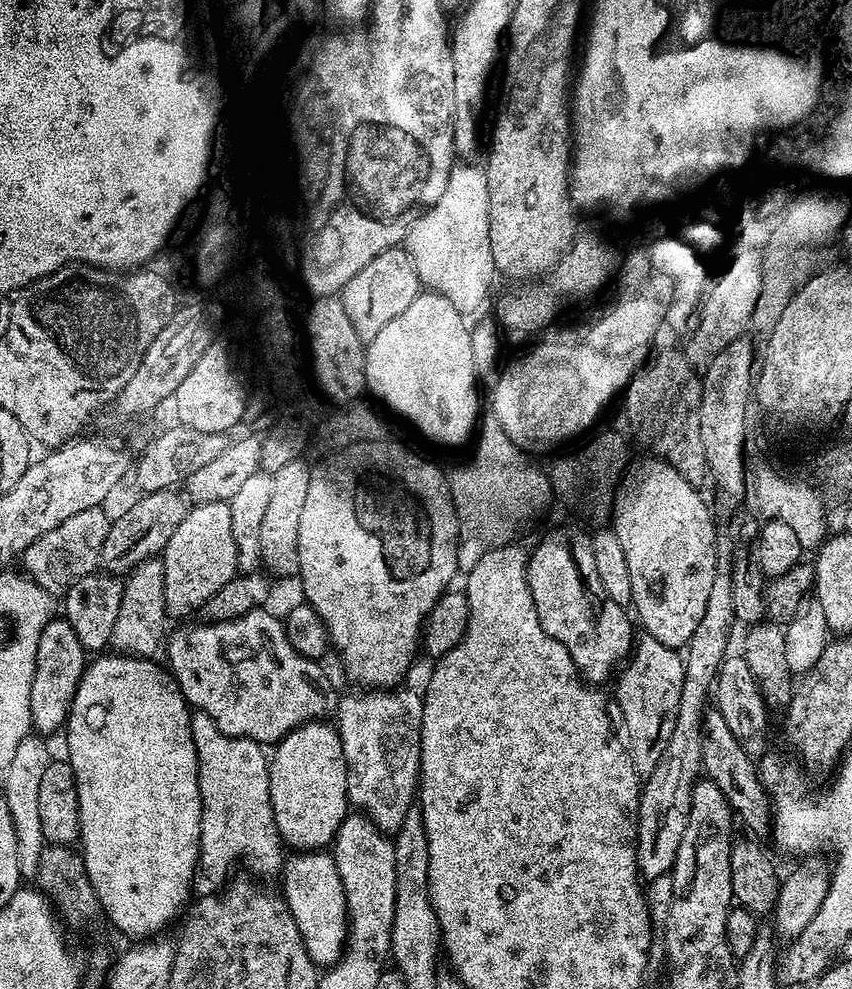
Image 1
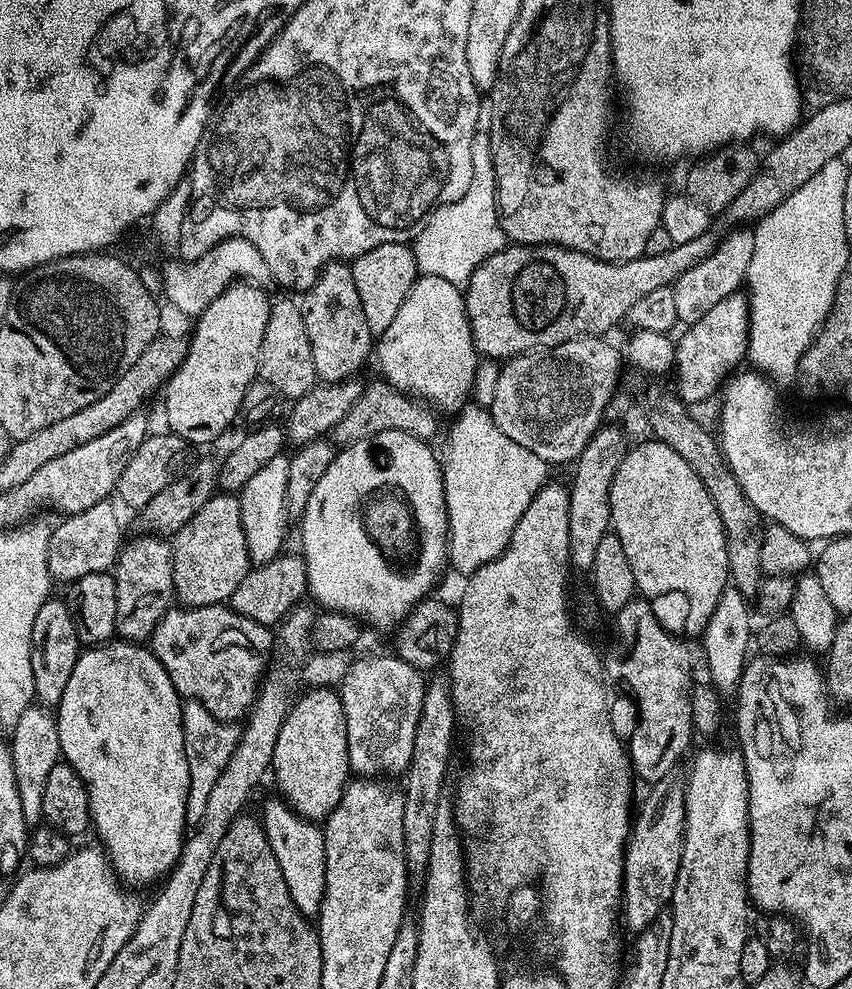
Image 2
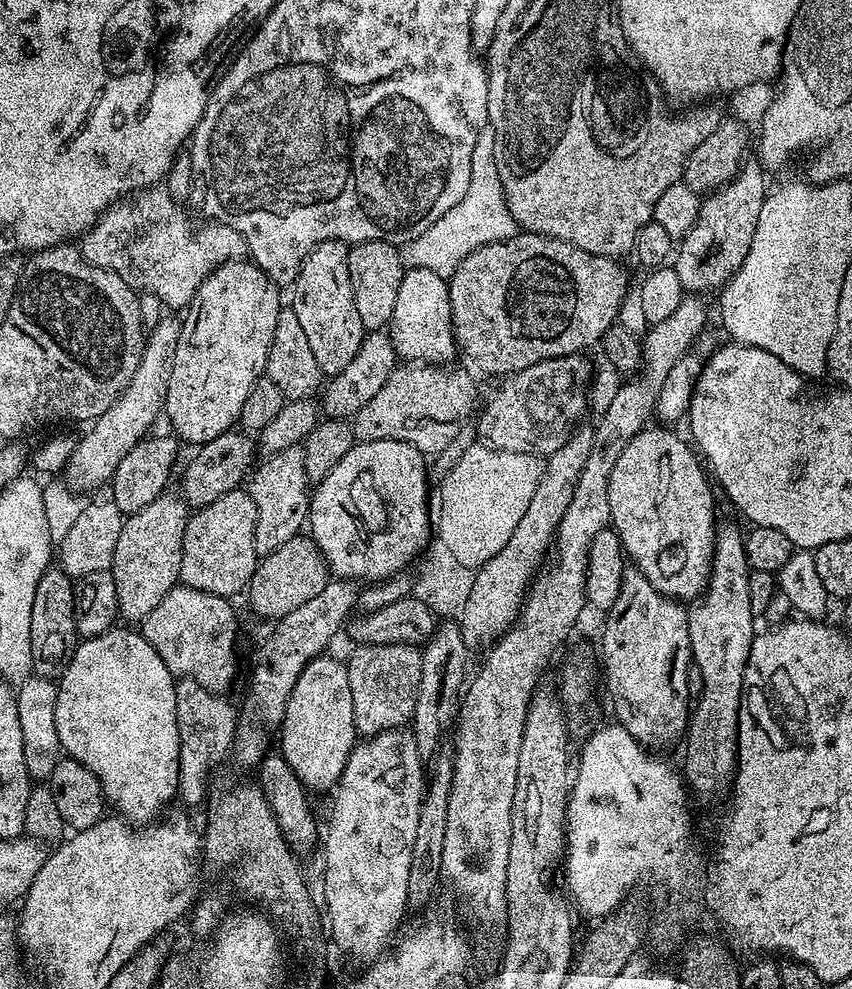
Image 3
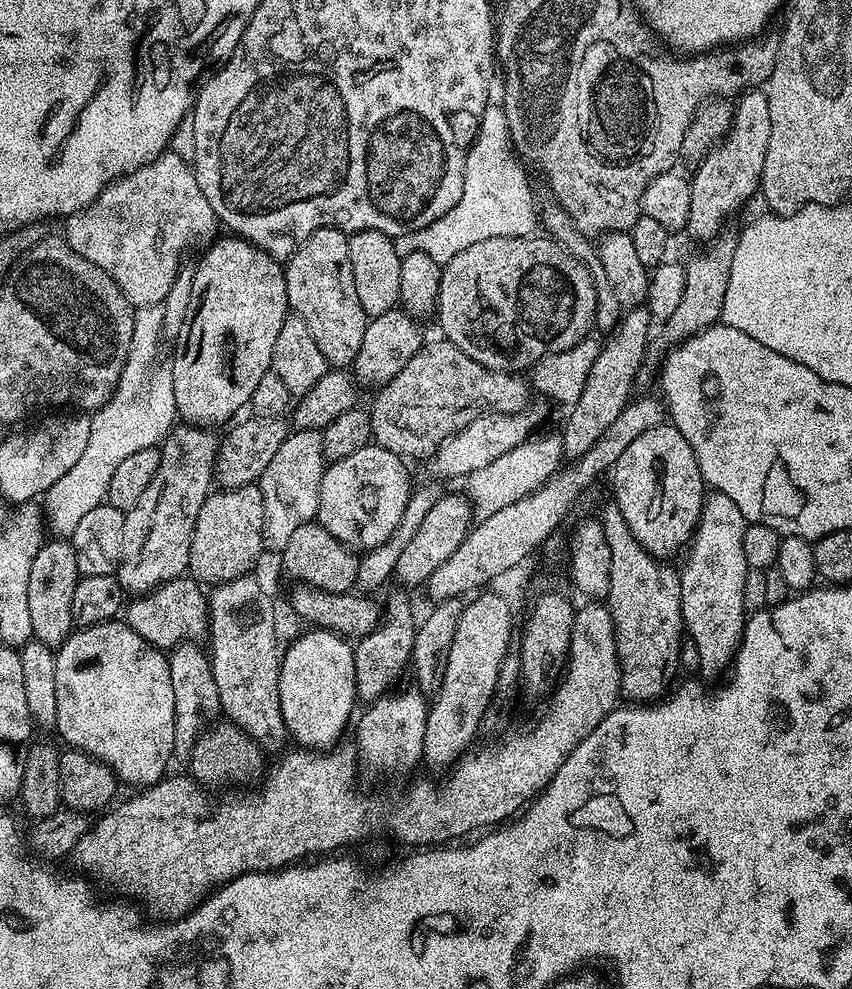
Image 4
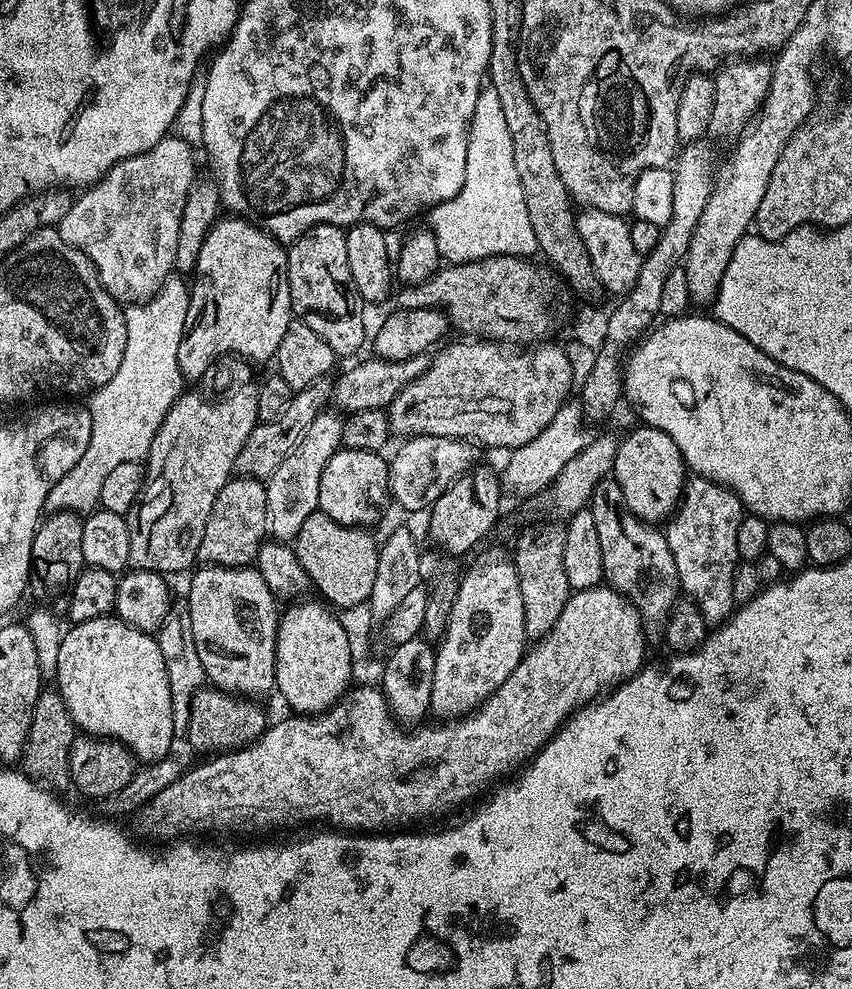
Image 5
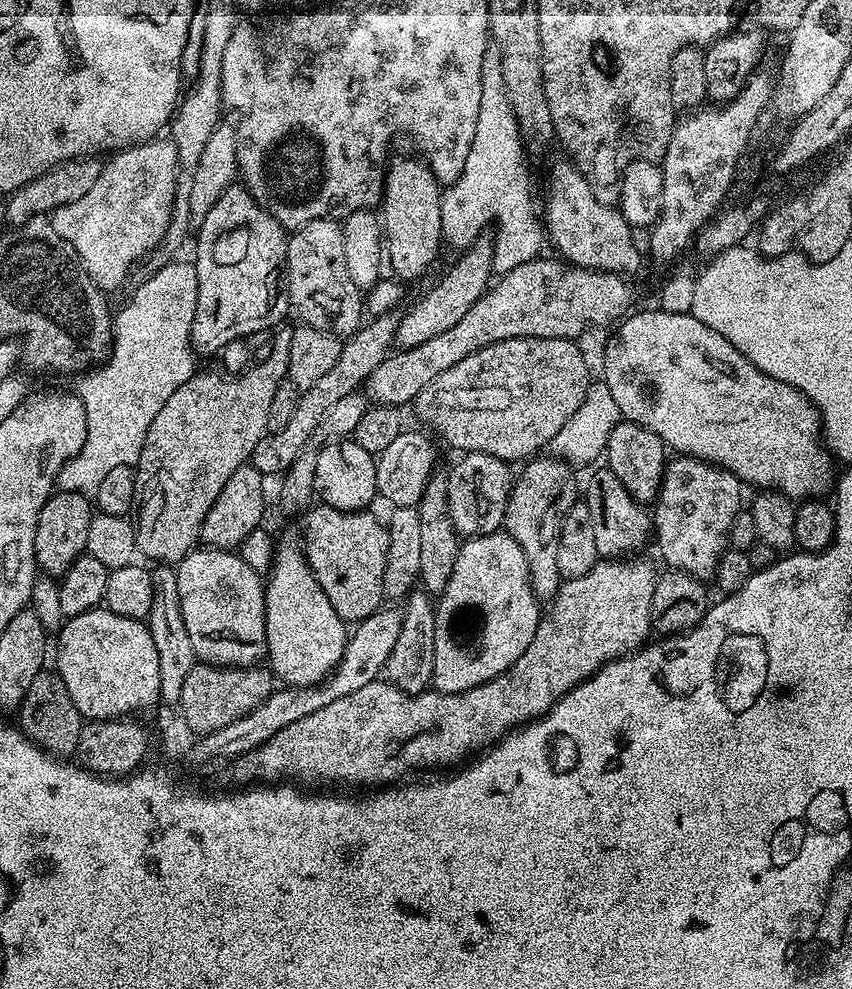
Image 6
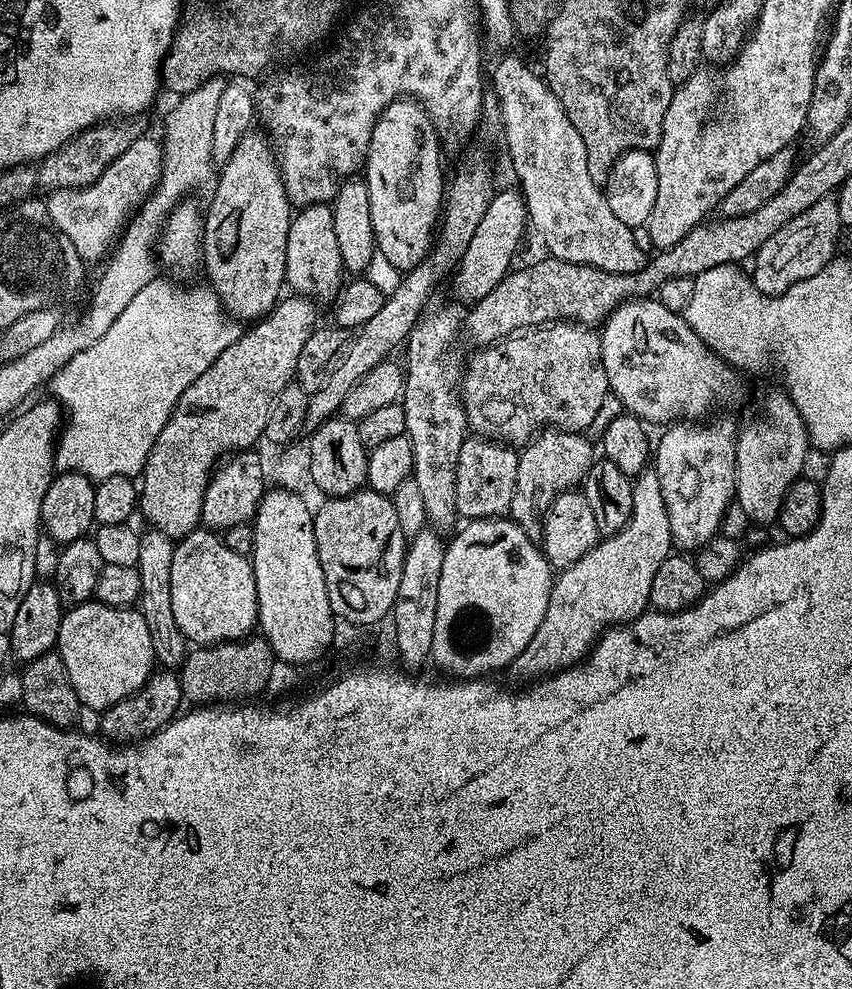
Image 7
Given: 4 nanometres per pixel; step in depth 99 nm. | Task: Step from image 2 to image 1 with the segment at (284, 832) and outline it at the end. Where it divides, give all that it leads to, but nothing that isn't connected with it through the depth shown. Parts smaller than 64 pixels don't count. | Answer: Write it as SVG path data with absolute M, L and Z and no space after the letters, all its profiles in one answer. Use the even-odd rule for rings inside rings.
M300 850L289 855L284 862L283 880L284 903L298 926L298 934L302 934L306 954L317 966L336 964L348 938L348 907L342 878L338 878L338 866L331 851Z

